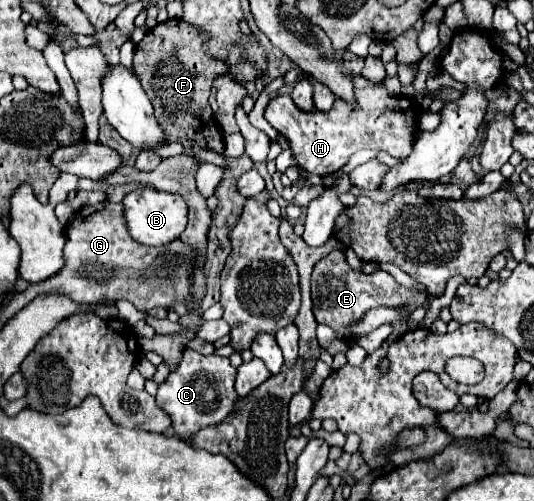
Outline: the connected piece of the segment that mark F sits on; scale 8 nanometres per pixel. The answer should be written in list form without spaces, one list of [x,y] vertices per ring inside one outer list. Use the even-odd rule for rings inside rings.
[[[167,19],[153,27],[135,47],[133,65],[147,97],[153,103],[159,123],[167,129],[167,143],[181,141],[185,147],[183,153],[191,153],[199,163],[197,147],[225,157],[223,135],[217,129],[207,103],[213,81],[223,75],[223,65],[219,65],[219,61],[211,61],[203,53],[203,37],[199,37],[199,31],[191,29],[191,25],[185,25],[181,19]]]

